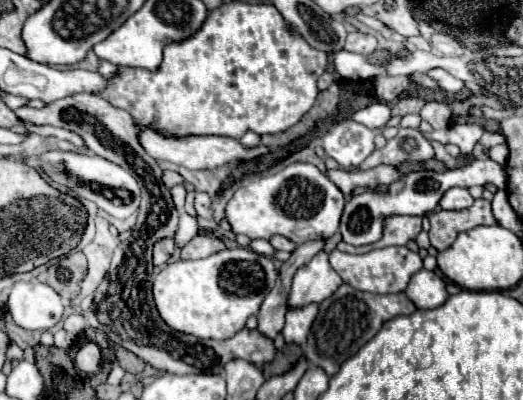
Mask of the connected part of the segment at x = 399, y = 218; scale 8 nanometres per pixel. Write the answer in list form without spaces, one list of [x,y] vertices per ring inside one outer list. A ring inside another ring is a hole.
[[[390,215],[384,219],[384,233],[372,245],[362,247],[346,247],[346,253],[368,253],[372,249],[382,249],[390,245],[406,245],[422,231],[422,217],[408,217],[408,215]]]

